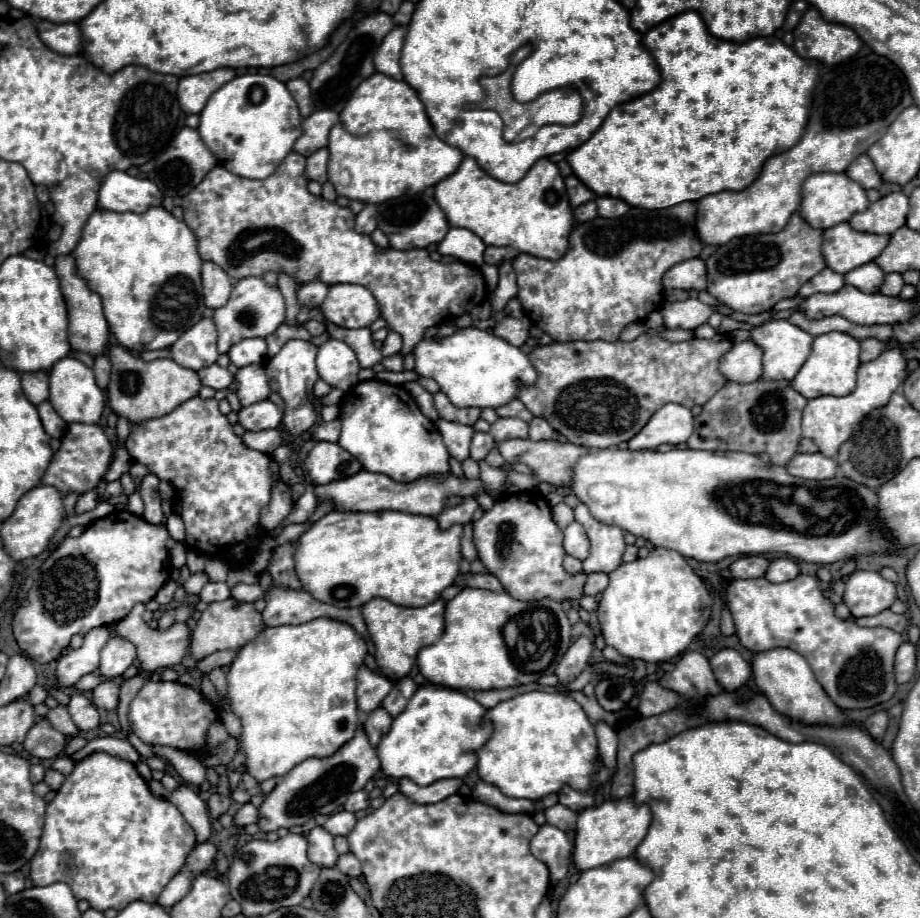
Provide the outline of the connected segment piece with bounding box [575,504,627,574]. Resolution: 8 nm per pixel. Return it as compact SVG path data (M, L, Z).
M579 504L575 508L575 520L583 524L589 542L591 542L591 552L587 560L583 560L583 570L587 574L593 572L613 572L623 564L623 552L625 552L625 540L623 540L623 530L617 526L607 526L599 520L595 520L585 504Z

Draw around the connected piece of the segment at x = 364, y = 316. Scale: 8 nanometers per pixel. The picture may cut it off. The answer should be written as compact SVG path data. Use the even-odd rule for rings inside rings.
M333 284L321 304L321 312L327 322L341 328L371 326L381 318L381 308L375 296L359 284Z

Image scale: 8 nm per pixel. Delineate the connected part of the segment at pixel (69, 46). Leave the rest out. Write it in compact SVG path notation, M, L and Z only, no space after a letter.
M41 20L37 24L39 36L43 44L49 44L49 48L53 48L55 52L61 54L77 54L81 48L81 34L79 34L79 26L73 22L65 22L65 24L55 24L49 20Z

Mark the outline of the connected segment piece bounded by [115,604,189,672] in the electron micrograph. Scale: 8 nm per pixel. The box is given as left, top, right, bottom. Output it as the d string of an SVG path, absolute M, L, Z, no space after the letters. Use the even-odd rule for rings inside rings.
M137 604L125 620L117 622L115 636L121 636L121 638L135 644L137 658L141 660L141 668L145 672L157 672L157 670L181 664L183 656L187 656L187 652L189 652L189 628L187 628L187 624L173 624L169 630L157 632L157 630L149 628L147 623L144 622L143 612L145 612L145 604Z

